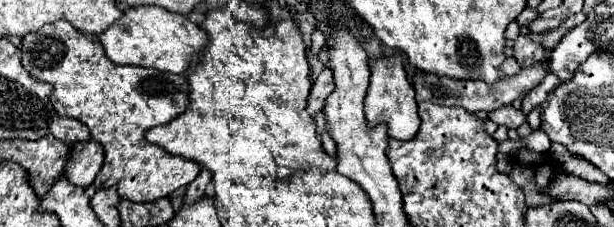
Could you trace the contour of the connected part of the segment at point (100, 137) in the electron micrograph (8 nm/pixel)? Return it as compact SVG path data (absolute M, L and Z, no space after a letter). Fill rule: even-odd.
M69 21L49 23L27 33L21 43L23 67L37 81L53 85L51 103L61 117L73 117L85 123L91 139L105 149L105 161L97 173L95 189L117 187L123 199L147 203L171 195L175 189L189 185L201 171L195 161L167 155L161 147L143 139L143 131L169 123L187 109L189 83L185 75L163 73L147 67L113 65L99 41L77 31Z

